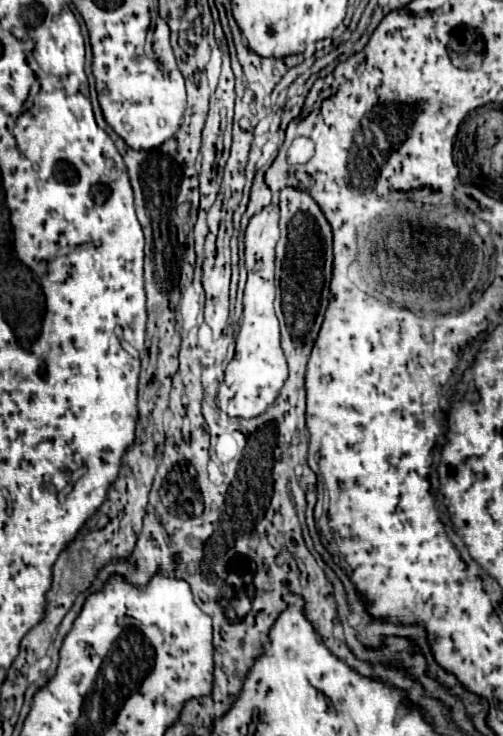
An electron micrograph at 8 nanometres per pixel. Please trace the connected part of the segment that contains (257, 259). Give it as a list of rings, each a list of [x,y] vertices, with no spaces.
[[[270,204],[254,214],[246,228],[246,266],[274,266],[274,246],[278,242],[278,206]]]

